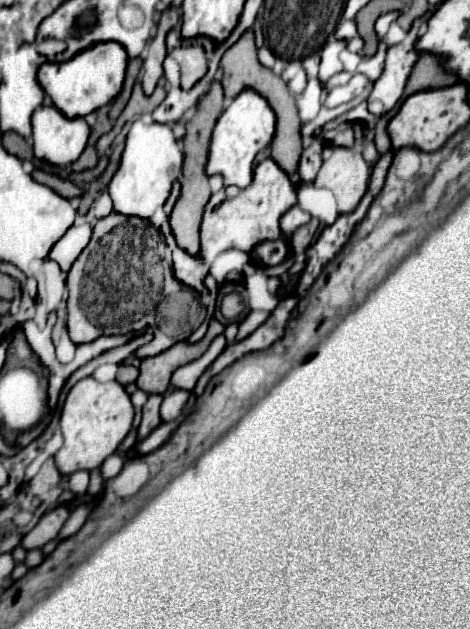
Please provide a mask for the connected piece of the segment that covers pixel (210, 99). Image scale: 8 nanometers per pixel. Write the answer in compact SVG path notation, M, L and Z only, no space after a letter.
M213 80L209 92L199 100L199 106L197 106L193 118L185 124L187 132L183 136L183 146L185 146L185 150L183 150L183 184L181 184L179 200L173 206L173 212L169 216L169 224L171 224L177 244L193 256L199 254L199 224L201 224L203 208L205 208L207 200L211 198L209 178L205 174L205 162L207 162L207 148L209 148L211 132L215 128L215 120L221 114L221 106L223 106L223 88L217 80Z

